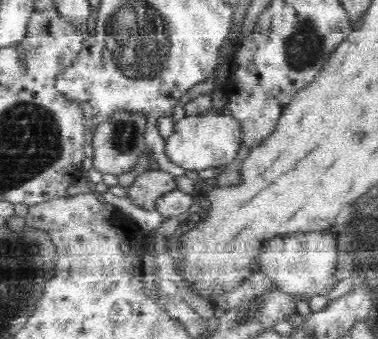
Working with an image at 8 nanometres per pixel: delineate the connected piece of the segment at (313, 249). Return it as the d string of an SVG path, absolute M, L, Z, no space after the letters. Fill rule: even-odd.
M328 229L306 234L288 235L284 238L274 238L270 244L267 244L267 249L262 253L261 270L276 281L280 292L291 297L298 297L300 301L309 302L314 296L328 296L339 282L334 277L338 272L338 240L330 234Z

